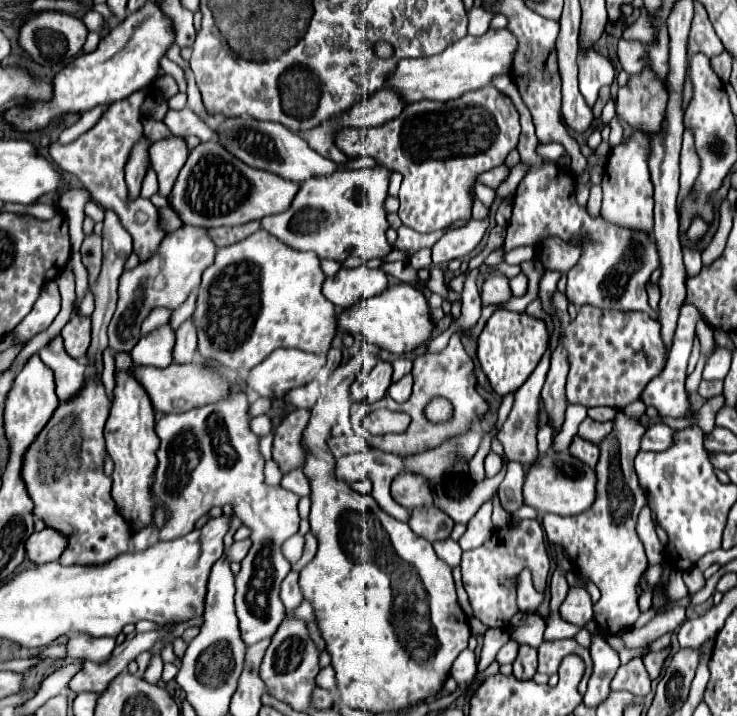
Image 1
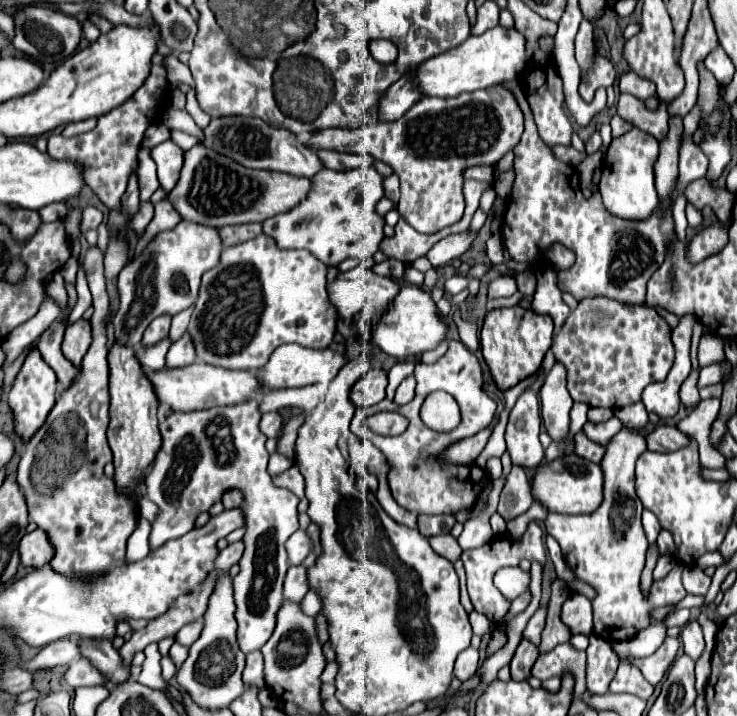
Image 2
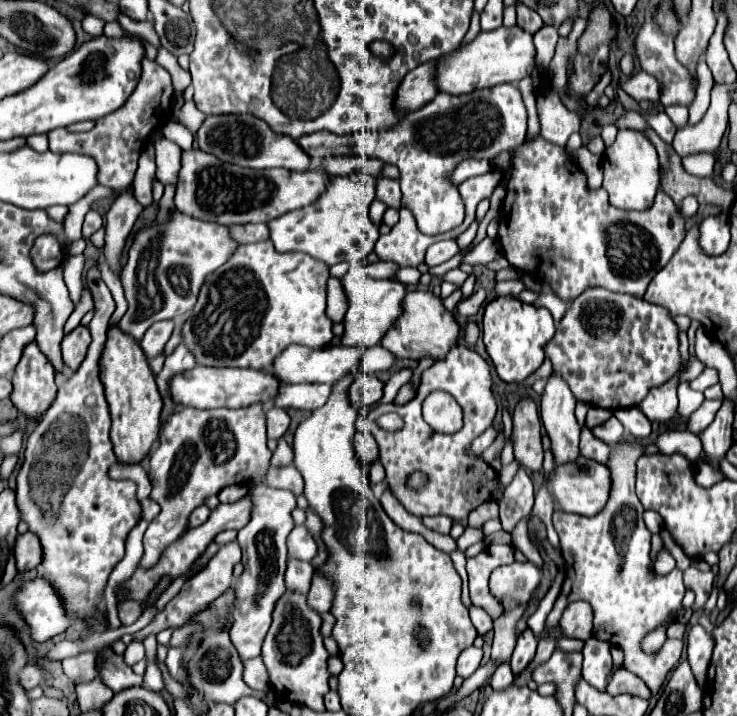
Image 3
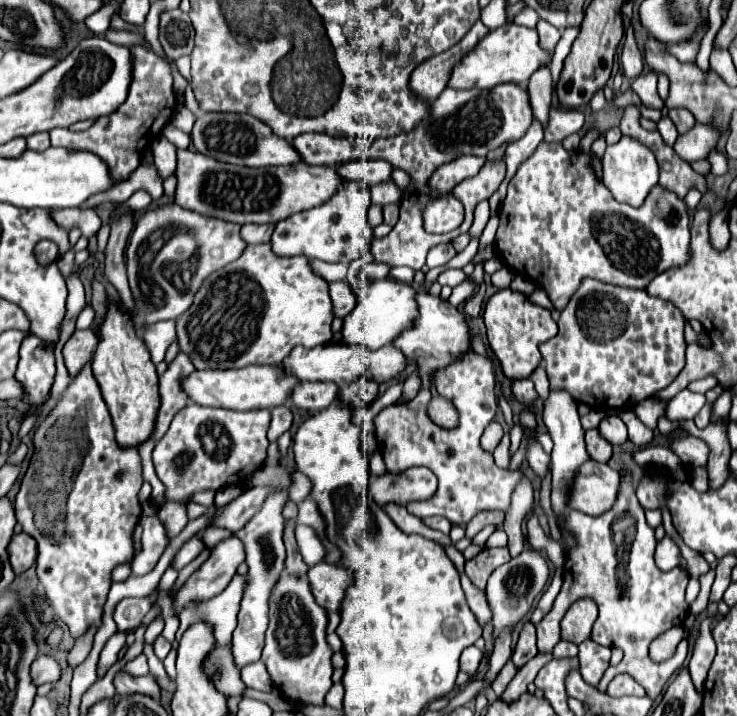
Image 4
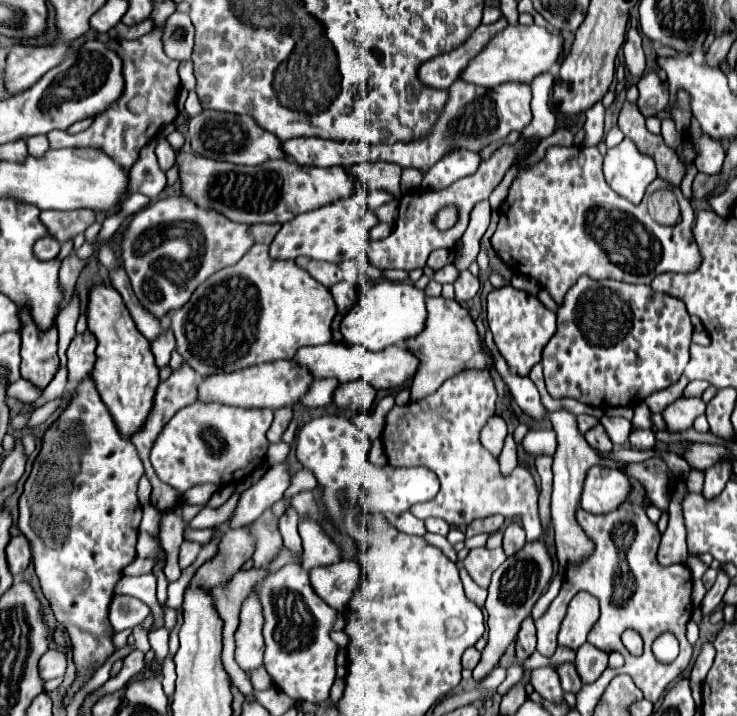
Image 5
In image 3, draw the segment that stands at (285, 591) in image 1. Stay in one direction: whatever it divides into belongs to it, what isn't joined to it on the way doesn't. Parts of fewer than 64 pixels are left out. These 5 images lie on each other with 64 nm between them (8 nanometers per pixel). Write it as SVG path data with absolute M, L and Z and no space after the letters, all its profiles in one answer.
M290 558L288 560L288 570L286 570L286 588L308 592L310 582L312 582L312 574L314 574L314 568L310 564Z

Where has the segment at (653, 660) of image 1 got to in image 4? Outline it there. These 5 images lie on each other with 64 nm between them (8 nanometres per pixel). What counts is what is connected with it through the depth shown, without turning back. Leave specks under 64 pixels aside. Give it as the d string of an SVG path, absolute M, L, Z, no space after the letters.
M630 470L620 472L620 498L612 504L612 510L600 516L588 516L580 512L566 512L560 522L560 532L564 536L572 534L576 544L566 552L564 564L564 584L552 610L544 616L544 620L536 626L538 630L538 650L552 652L560 638L560 620L566 614L568 606L580 598L590 598L598 606L598 618L594 622L592 640L602 646L618 646L624 650L624 660L616 668L608 668L604 678L598 684L598 690L606 690L608 682L620 674L630 674L638 684L646 688L648 698L656 698L668 678L682 668L688 656L688 640L682 640L676 646L674 658L664 662L652 662L648 656L650 642L666 632L672 626L684 622L688 614L688 604L684 600L684 590L690 580L688 572L682 568L674 568L670 572L662 572L654 564L654 548L656 538L654 530L646 524L644 508L640 506L636 492L632 490L632 474Z

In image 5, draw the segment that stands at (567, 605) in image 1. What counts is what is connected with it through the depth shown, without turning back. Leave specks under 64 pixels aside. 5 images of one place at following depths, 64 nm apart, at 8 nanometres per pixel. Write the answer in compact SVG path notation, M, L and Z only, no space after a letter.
M588 592L576 594L576 598L570 602L566 618L562 620L558 644L578 650L586 642L586 636L592 630L596 618L598 618L596 598L590 596Z

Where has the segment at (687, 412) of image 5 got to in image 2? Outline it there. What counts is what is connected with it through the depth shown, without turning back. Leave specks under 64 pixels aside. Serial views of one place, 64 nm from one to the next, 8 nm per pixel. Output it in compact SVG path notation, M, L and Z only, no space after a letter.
M698 370L690 372L690 376L684 380L682 388L680 388L680 398L682 398L682 404L684 406L694 406L700 402L700 396L698 396Z

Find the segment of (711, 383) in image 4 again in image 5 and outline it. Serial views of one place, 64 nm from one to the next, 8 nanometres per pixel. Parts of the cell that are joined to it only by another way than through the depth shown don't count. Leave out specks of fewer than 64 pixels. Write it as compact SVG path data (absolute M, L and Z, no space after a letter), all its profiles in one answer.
M694 380L684 388L684 396L702 396L702 392L710 386L710 382L704 380Z

